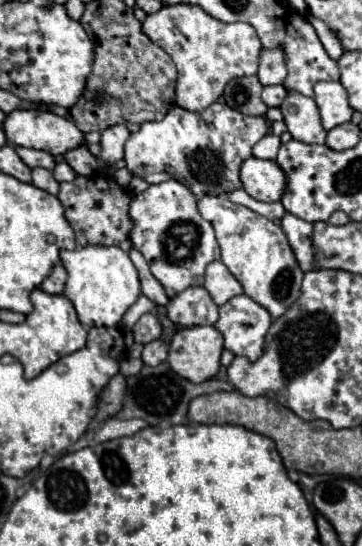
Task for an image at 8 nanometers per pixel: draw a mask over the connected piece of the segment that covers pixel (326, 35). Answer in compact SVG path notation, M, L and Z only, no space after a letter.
M310 17L310 23L312 23L312 27L316 29L316 33L318 33L318 37L320 37L320 41L322 41L326 53L328 53L334 61L338 61L340 55L344 53L344 49L342 49L342 45L340 45L338 37L324 25L324 21L320 21L320 19L316 19L316 17Z

